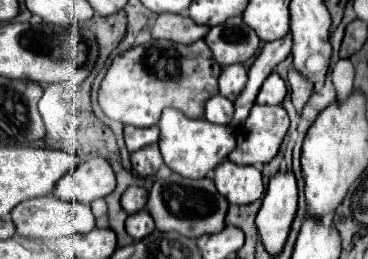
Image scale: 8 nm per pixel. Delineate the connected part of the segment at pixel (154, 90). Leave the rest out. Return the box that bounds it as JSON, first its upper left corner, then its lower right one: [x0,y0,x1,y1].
[98,40,220,128]

